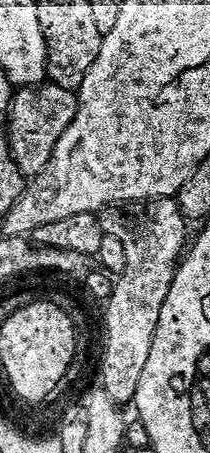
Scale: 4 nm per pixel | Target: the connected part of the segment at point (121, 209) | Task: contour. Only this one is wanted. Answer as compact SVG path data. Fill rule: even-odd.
M166 197L163 199L147 199L140 203L112 203L110 207L104 207L101 211L96 212L97 220L101 226L102 235L110 235L116 237L118 241L123 244L123 250L127 256L127 265L124 271L120 272L116 276L113 284L113 292L109 294L105 307L105 344L101 347L101 379L99 379L99 385L107 393L107 397L111 397L113 401L122 405L129 405L133 403L135 393L139 389L139 377L143 377L143 365L147 365L147 357L151 353L151 341L155 337L155 329L159 325L159 313L163 309L163 301L167 297L167 289L171 289L171 281L173 275L177 272L177 265L182 258L183 250L186 248L187 239L185 243L185 226L187 226L187 220L182 215L176 198Z

